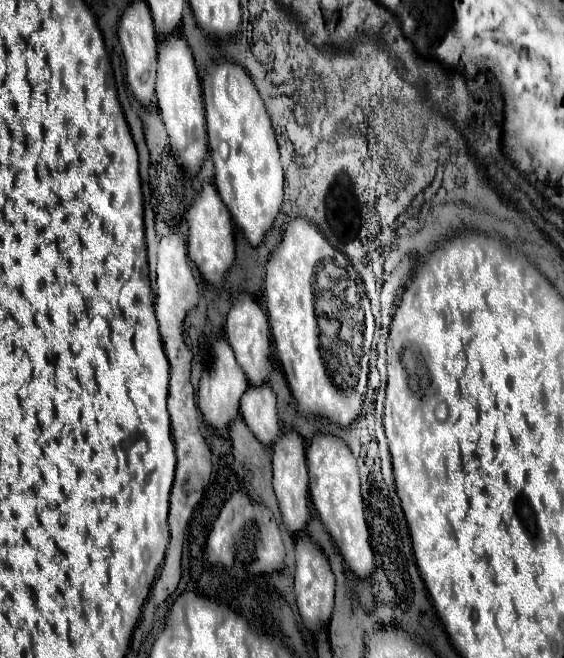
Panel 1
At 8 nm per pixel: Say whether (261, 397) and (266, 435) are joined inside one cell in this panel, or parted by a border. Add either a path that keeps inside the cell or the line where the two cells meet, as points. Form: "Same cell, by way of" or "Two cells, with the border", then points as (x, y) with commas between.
Same cell, by way of (253, 416)

